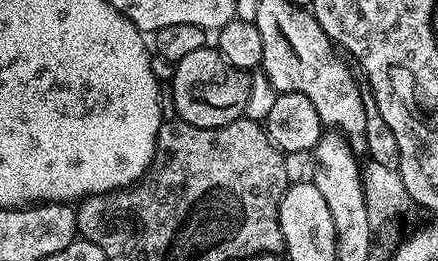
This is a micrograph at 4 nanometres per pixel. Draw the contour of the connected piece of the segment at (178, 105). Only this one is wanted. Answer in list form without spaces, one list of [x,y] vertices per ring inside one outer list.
[[[204,47],[185,55],[185,59],[174,62],[175,74],[172,75],[169,88],[171,88],[171,101],[175,104],[174,116],[178,120],[189,123],[193,127],[202,129],[216,129],[225,127],[225,123],[233,123],[238,117],[248,112],[247,104],[251,101],[251,81],[242,69],[234,69],[221,54],[218,48]]]

